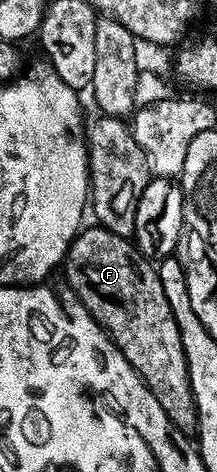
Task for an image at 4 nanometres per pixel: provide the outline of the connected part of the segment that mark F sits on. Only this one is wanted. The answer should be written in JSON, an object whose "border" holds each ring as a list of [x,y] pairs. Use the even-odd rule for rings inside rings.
{"border":[[[102,226],[94,227],[84,227],[67,252],[65,269],[67,268],[67,282],[75,291],[72,292],[74,299],[82,302],[85,310],[89,310],[92,318],[109,333],[111,341],[118,346],[121,354],[125,354],[133,370],[139,372],[145,386],[153,392],[172,423],[186,434],[194,433],[199,427],[199,419],[189,382],[185,346],[181,346],[179,323],[169,306],[169,298],[165,298],[165,290],[161,290],[161,278],[156,265],[140,254],[128,237],[113,234]]]}

